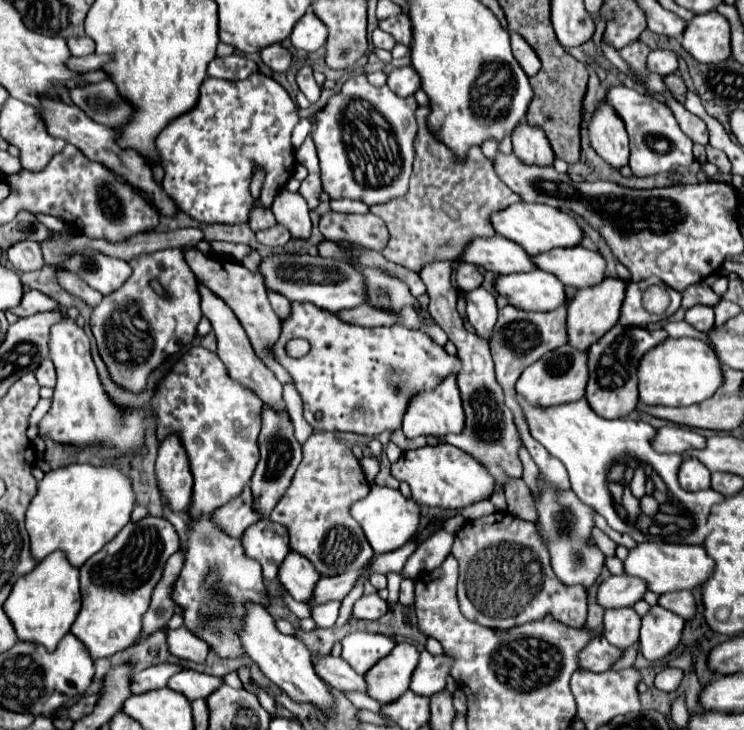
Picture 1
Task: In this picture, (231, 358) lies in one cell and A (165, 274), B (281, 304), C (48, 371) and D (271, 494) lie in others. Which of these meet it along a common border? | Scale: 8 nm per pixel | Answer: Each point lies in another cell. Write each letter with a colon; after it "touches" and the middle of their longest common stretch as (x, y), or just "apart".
A: touches (200, 298)
B: apart
C: apart
D: touches (274, 409)

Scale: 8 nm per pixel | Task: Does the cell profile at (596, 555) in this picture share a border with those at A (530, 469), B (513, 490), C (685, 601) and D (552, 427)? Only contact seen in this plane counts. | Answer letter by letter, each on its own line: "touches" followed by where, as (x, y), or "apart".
A: touches (538, 486)
B: touches (535, 509)
C: apart
D: touches (582, 500)

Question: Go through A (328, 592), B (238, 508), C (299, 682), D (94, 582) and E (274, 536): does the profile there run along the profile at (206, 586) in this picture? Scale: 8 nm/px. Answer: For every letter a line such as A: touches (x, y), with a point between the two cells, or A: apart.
A: apart
B: touches (221, 530)
C: touches (240, 621)
D: touches (174, 528)
E: touches (252, 558)

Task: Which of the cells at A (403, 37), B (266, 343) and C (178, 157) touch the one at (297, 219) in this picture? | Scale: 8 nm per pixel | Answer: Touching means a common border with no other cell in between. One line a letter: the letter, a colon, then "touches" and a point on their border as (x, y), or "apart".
A: apart
B: apart
C: touches (275, 196)

